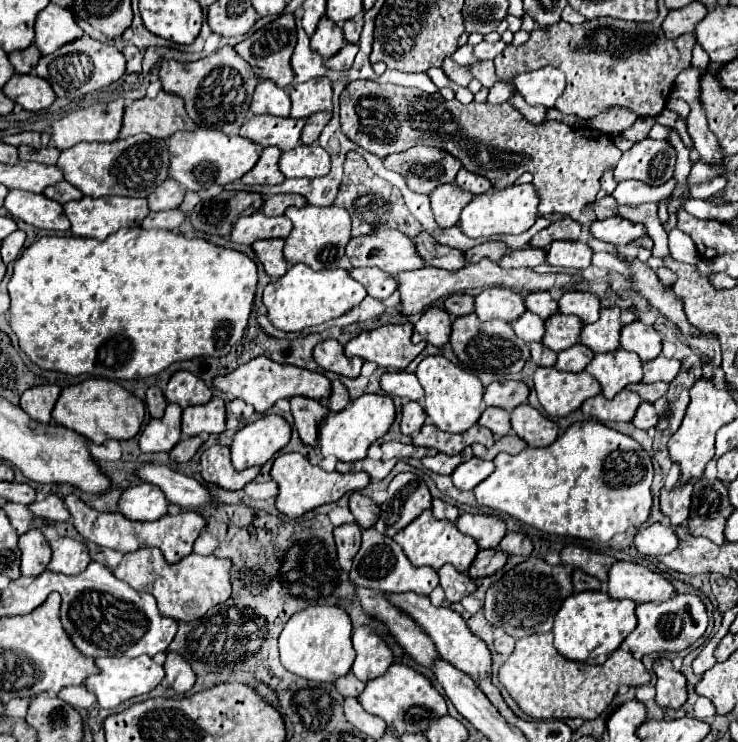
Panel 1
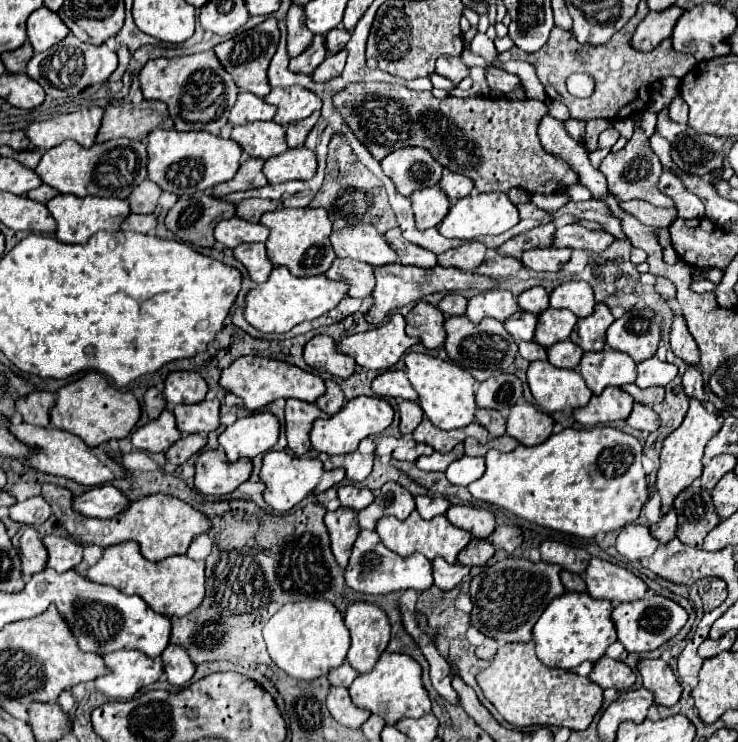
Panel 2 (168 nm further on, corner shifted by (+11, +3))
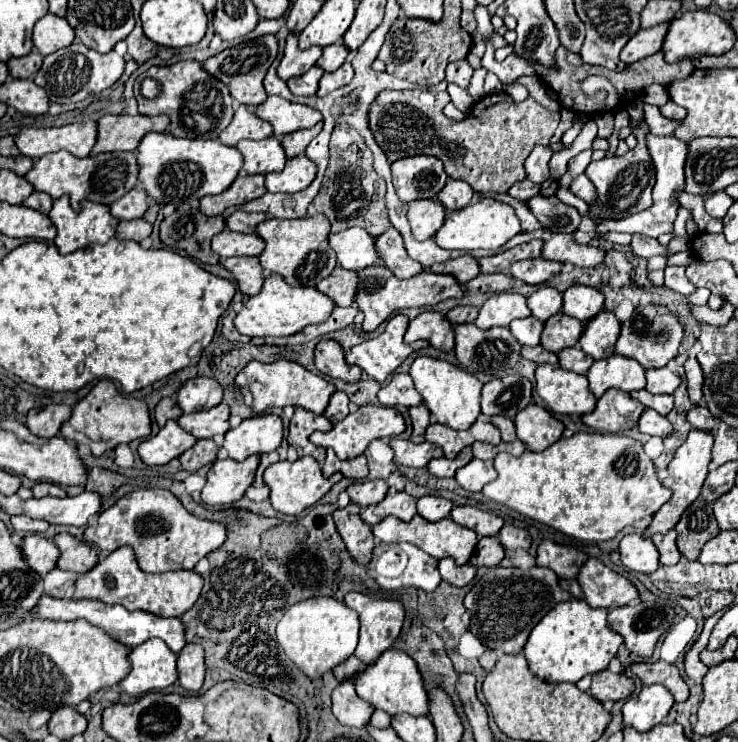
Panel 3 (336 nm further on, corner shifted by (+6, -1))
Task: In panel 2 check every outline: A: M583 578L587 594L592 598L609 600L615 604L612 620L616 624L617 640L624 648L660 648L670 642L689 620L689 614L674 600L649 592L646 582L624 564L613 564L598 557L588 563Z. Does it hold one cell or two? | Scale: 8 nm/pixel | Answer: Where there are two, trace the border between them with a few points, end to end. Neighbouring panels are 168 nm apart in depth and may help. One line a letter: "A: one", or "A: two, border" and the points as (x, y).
A: two, border (648, 591), (639, 599), (617, 602), (615, 604)

